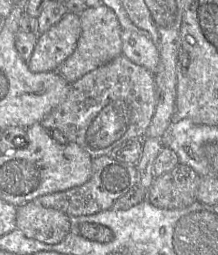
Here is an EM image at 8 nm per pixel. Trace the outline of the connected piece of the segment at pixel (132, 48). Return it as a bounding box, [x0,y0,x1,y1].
[121,29,159,74]

